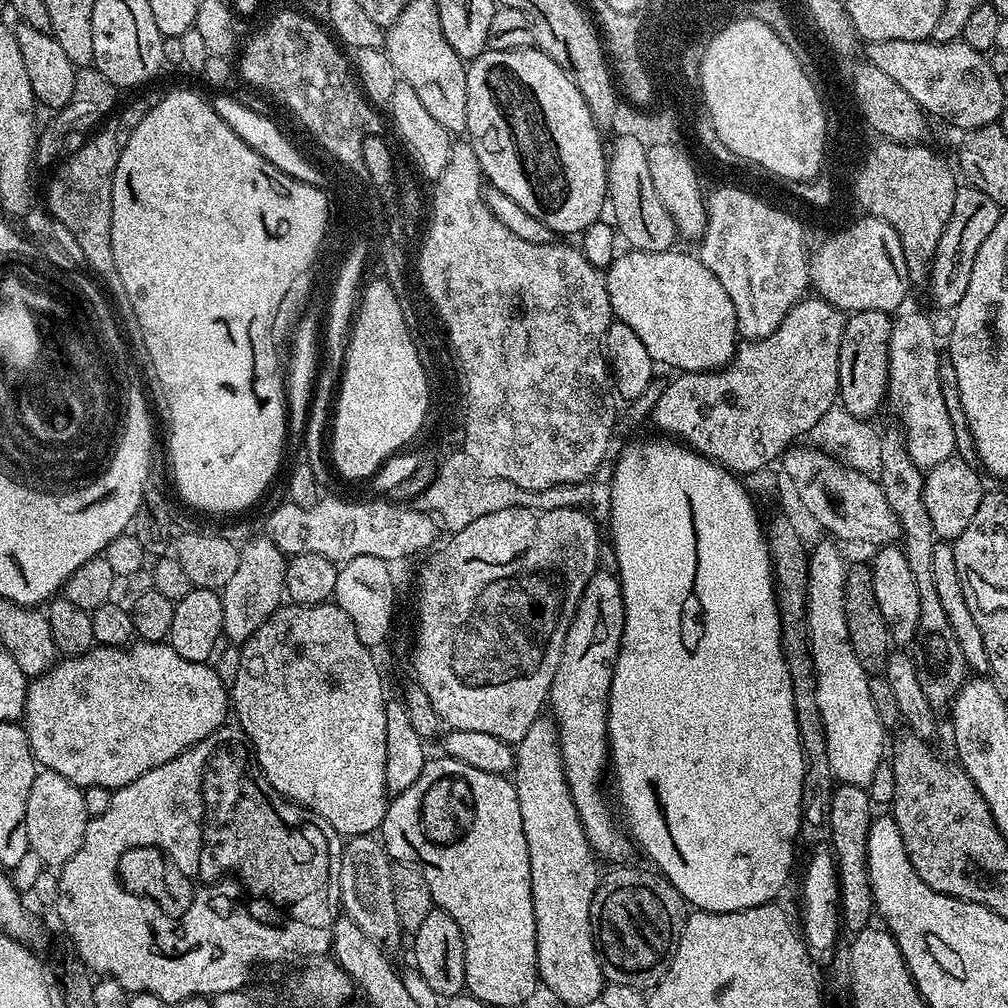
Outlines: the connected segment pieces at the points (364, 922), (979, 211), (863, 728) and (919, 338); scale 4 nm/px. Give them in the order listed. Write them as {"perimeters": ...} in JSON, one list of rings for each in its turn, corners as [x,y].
{"perimeters":[[[[375,835],[353,836],[345,843],[340,863],[340,906],[343,915],[358,922],[374,942],[392,940],[402,932],[392,897],[392,866],[388,851]]],[[[971,186],[957,187],[952,217],[946,222],[946,230],[942,230],[930,269],[932,300],[938,307],[955,309],[962,294],[966,294],[966,286],[970,286],[970,270],[974,270],[974,258],[978,250],[982,250],[982,242],[990,238],[990,230],[994,230],[1001,211],[1001,205],[996,204],[994,198],[986,198],[982,190]]],[[[832,544],[811,549],[808,558],[808,639],[812,641],[818,706],[826,730],[826,754],[830,754],[833,777],[842,784],[868,786],[886,756],[886,725],[880,720],[870,696],[870,675],[862,668],[848,641],[844,591],[850,568],[844,565],[844,556],[835,548],[837,545]]],[[[908,312],[905,316],[897,315],[892,325],[890,346],[888,347],[888,387],[886,400],[896,407],[902,423],[908,427],[906,443],[910,458],[921,470],[938,466],[938,462],[948,460],[954,455],[954,426],[950,426],[950,414],[946,414],[946,398],[942,398],[942,390],[938,384],[938,366],[942,359],[942,348],[936,345],[936,328],[928,316],[920,312]]]]}

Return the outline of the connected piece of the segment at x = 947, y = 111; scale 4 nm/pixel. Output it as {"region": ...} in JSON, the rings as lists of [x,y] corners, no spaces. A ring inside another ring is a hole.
{"region":[[[891,39],[889,42],[867,43],[865,51],[868,58],[875,62],[878,70],[889,75],[898,86],[902,86],[925,113],[934,114],[960,128],[961,131],[993,124],[999,121],[1001,113],[1006,110],[1006,98],[1002,94],[1002,86],[999,85],[998,78],[994,75],[991,61],[964,41],[938,43],[931,39]]]}

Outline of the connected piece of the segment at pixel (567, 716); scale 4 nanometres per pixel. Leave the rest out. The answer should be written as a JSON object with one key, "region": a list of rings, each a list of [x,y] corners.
{"region":[[[598,570],[593,576],[588,577],[587,584],[584,585],[584,593],[580,596],[580,601],[576,606],[576,613],[574,618],[570,622],[568,627],[568,633],[566,634],[566,646],[562,650],[562,662],[558,666],[558,674],[554,674],[554,682],[550,686],[548,691],[548,698],[546,701],[547,707],[550,709],[550,715],[555,723],[557,733],[560,738],[560,753],[562,754],[562,762],[564,763],[564,773],[568,779],[568,786],[570,788],[570,794],[572,795],[572,801],[574,806],[578,810],[580,815],[580,821],[584,827],[584,833],[593,852],[597,857],[604,858],[609,856],[610,859],[616,860],[624,852],[624,847],[630,844],[629,837],[625,835],[623,831],[619,832],[618,829],[612,825],[612,816],[608,813],[608,808],[604,805],[604,792],[600,787],[604,784],[604,771],[609,771],[610,768],[610,737],[608,735],[608,698],[612,694],[612,670],[620,653],[620,643],[622,642],[622,634],[624,633],[624,599],[622,598],[622,590],[620,589],[620,577],[615,571]]]}

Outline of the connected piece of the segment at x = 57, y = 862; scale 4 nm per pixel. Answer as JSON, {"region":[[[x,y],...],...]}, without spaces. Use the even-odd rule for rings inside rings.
{"region":[[[49,768],[37,771],[30,786],[30,798],[26,798],[24,833],[30,851],[38,854],[42,863],[56,870],[74,858],[74,854],[78,854],[78,846],[82,846],[89,819],[84,793],[78,785]]]}

